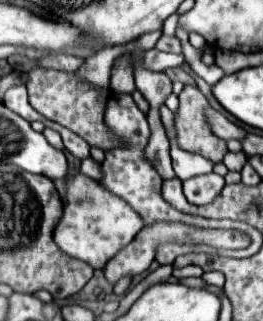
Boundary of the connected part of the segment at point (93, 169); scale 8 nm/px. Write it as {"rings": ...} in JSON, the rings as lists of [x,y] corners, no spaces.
{"rings":[[[87,158],[87,160],[81,162],[81,174],[89,176],[89,178],[93,178],[93,180],[99,180],[99,172],[101,172],[101,164],[93,162],[91,158]]]}

